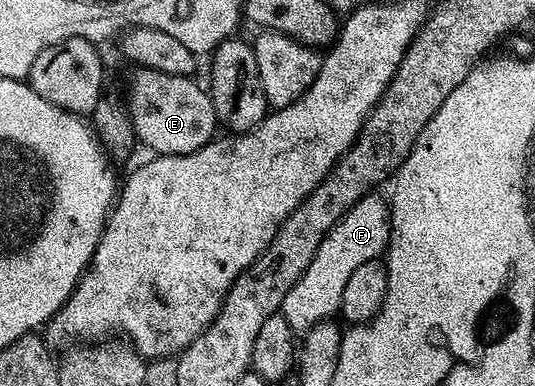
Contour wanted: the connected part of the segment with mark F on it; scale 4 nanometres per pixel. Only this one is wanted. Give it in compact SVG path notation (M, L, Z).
M377 192L367 193L334 225L321 241L308 270L288 291L279 309L295 334L303 334L318 322L333 318L340 310L345 284L361 264L377 260L390 242L390 209Z

